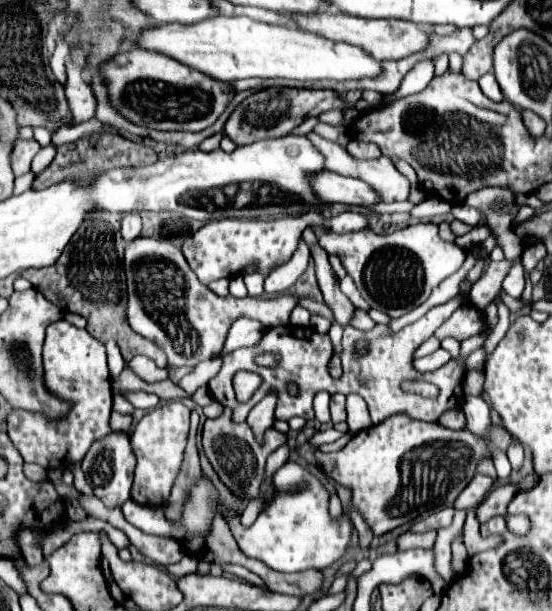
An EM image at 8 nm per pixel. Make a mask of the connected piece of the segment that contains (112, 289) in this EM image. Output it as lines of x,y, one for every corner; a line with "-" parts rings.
105,211
89,215
89,219
83,223
83,229
79,229
73,239
67,243
65,251
61,253
59,261
53,267
47,269
29,269
21,275
33,283
35,289
39,289
45,299
61,307
63,311
79,313
87,319
87,331
97,337
99,341
107,341
113,337
121,349
121,355
125,363
129,363
137,355
145,355
155,361
157,367
167,365
167,357
155,343
149,339
143,339
139,333
135,333
127,319
125,319
125,307
127,307
127,287
125,287
125,271
123,271
123,249
125,241
119,233
121,215
111,215

